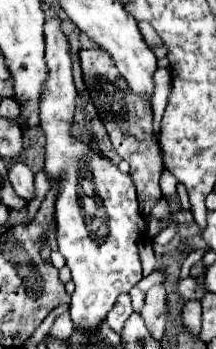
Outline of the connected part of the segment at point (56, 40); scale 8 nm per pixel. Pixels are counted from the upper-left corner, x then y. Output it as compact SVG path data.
M59 18L45 22L45 62L49 74L39 104L39 124L47 136L45 172L59 188L55 206L57 244L77 286L69 312L77 328L89 330L105 320L119 294L129 292L143 278L137 242L145 232L145 218L139 214L131 176L119 172L109 158L99 156L85 142L71 136L77 90L71 76L69 42Z

